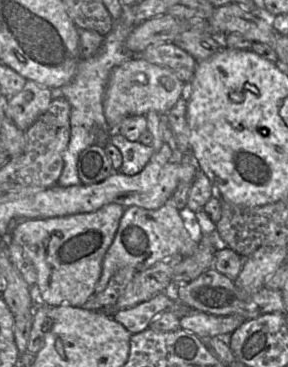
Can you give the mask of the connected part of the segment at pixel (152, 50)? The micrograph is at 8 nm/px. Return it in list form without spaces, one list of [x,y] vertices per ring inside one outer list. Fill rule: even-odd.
[[[173,42],[151,44],[133,58],[168,67],[185,83],[190,83],[195,72],[197,61],[186,51]]]

